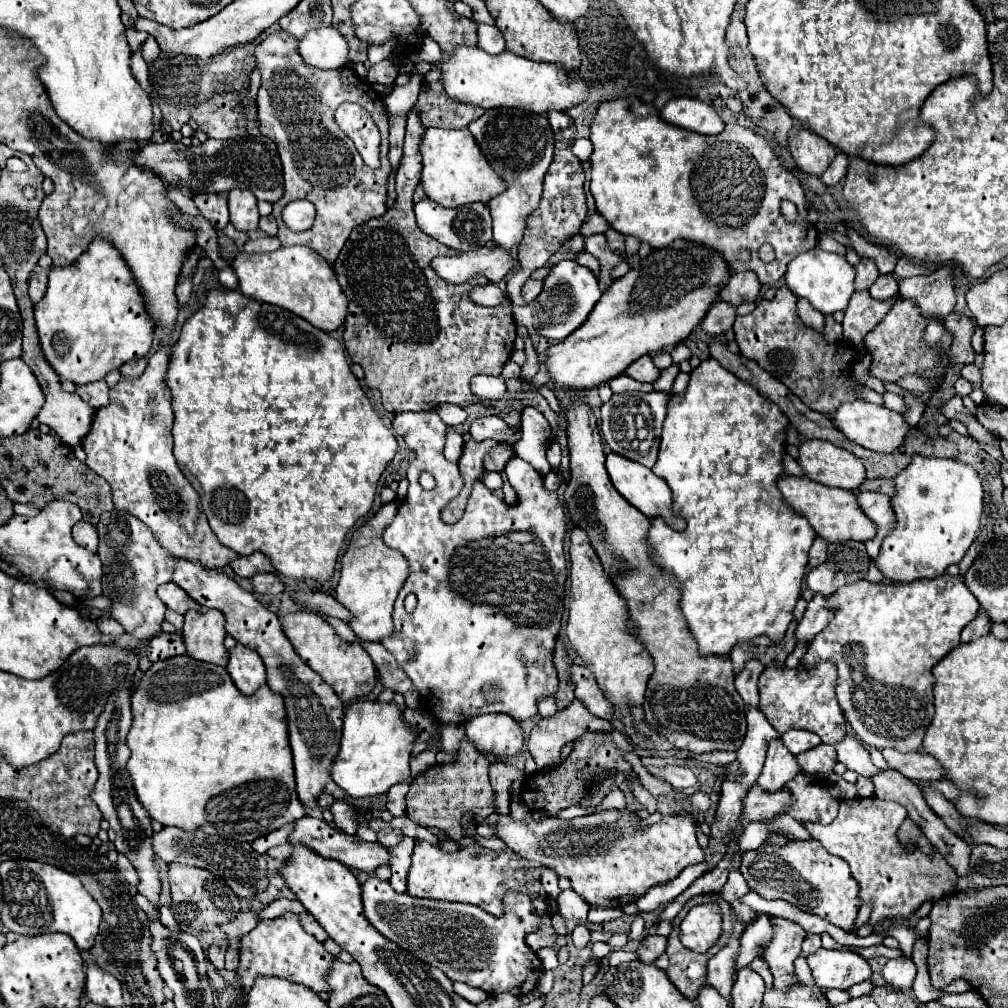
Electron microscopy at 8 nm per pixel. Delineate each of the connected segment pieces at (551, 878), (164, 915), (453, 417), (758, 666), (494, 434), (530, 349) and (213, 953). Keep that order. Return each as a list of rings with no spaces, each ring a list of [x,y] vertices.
[[[542,869],[542,885],[544,885],[546,893],[548,893],[552,899],[558,899],[560,889],[558,889],[558,875],[556,875],[556,873],[552,873],[550,869]]]
[[[162,907],[162,909],[160,909],[160,921],[162,921],[162,925],[164,925],[166,929],[170,929],[172,933],[182,931],[180,925],[178,925],[178,921],[174,919],[174,915],[172,915],[172,911],[170,911],[168,907]]]
[[[444,403],[444,405],[440,405],[438,407],[438,413],[440,413],[440,417],[444,419],[444,423],[446,425],[460,425],[460,423],[464,423],[466,419],[468,419],[468,413],[462,409],[462,407],[456,407],[456,405],[448,405],[448,403]]]
[[[750,659],[736,675],[736,691],[742,695],[746,705],[758,705],[758,677],[762,671],[764,665],[758,659]]]
[[[492,415],[492,417],[480,417],[480,419],[472,421],[470,433],[472,433],[472,439],[476,439],[476,441],[494,439],[494,441],[508,443],[508,445],[514,445],[522,437],[520,429],[516,431],[514,427],[510,427],[504,419],[496,417],[496,415]]]
[[[518,327],[518,335],[520,335],[520,337],[524,339],[524,343],[526,343],[526,349],[524,349],[526,361],[524,361],[524,365],[522,365],[522,379],[524,379],[524,381],[530,381],[530,379],[540,371],[540,361],[538,361],[536,349],[534,349],[534,345],[532,345],[532,337],[528,335],[526,327]]]
[[[210,947],[208,949],[208,959],[210,959],[210,963],[214,965],[214,969],[224,969],[224,949],[220,949],[220,947]]]

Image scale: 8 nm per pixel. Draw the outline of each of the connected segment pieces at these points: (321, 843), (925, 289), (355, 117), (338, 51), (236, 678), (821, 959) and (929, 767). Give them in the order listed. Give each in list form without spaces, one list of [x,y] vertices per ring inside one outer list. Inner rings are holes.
[[[302,817],[300,821],[296,821],[294,829],[288,835],[288,841],[294,843],[294,845],[302,843],[302,845],[310,847],[312,851],[316,851],[318,855],[322,855],[324,859],[334,859],[334,861],[340,861],[346,867],[360,869],[360,871],[366,871],[366,873],[374,873],[378,865],[390,861],[388,849],[382,847],[380,843],[368,843],[368,841],[362,841],[360,837],[356,837],[356,835],[346,835],[344,831],[334,829],[330,823],[326,823],[322,819],[312,819],[312,817]]]
[[[944,265],[932,275],[908,277],[900,281],[900,295],[904,299],[914,299],[922,315],[942,315],[946,317],[954,311],[956,293],[954,293],[954,269]]]
[[[344,103],[336,109],[336,123],[354,141],[364,163],[372,169],[378,169],[380,167],[380,157],[378,157],[380,133],[372,117],[360,105]]]
[[[322,27],[316,31],[308,31],[304,39],[300,39],[300,55],[312,67],[330,71],[344,67],[348,59],[348,41],[334,27]]]
[[[236,643],[236,647],[230,649],[230,661],[226,669],[234,685],[244,695],[252,695],[266,683],[266,671],[262,659],[256,655],[256,651],[248,651],[248,647],[242,647],[240,643]]]
[[[824,949],[808,955],[814,981],[822,989],[850,989],[872,977],[872,969],[866,959],[846,949]]]
[[[888,747],[882,753],[884,753],[884,759],[888,761],[888,767],[896,769],[910,781],[938,781],[946,773],[936,757],[922,753],[922,751],[900,753],[900,751]]]

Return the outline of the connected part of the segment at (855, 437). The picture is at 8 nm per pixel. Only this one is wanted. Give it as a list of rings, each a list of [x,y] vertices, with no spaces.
[[[852,401],[852,403],[844,403],[834,415],[832,421],[836,423],[836,427],[854,443],[878,451],[878,453],[894,453],[900,445],[904,445],[904,439],[910,431],[910,425],[904,421],[902,413],[890,411],[886,407],[868,403],[868,401]]]

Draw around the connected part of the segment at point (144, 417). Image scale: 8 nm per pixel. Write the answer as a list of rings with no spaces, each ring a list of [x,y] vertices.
[[[160,349],[148,359],[148,367],[144,375],[132,379],[122,377],[112,389],[110,389],[110,403],[106,407],[96,409],[92,427],[88,435],[82,439],[82,449],[86,453],[86,465],[96,471],[100,477],[104,477],[112,487],[114,505],[120,511],[128,511],[130,515],[138,517],[144,525],[152,529],[152,533],[160,539],[162,547],[172,553],[178,559],[198,561],[206,569],[224,569],[234,561],[238,555],[224,547],[214,531],[210,531],[210,525],[206,521],[206,515],[200,507],[198,493],[190,485],[190,481],[182,475],[178,469],[178,463],[172,455],[172,395],[164,383],[164,375],[168,369],[168,351]]]

